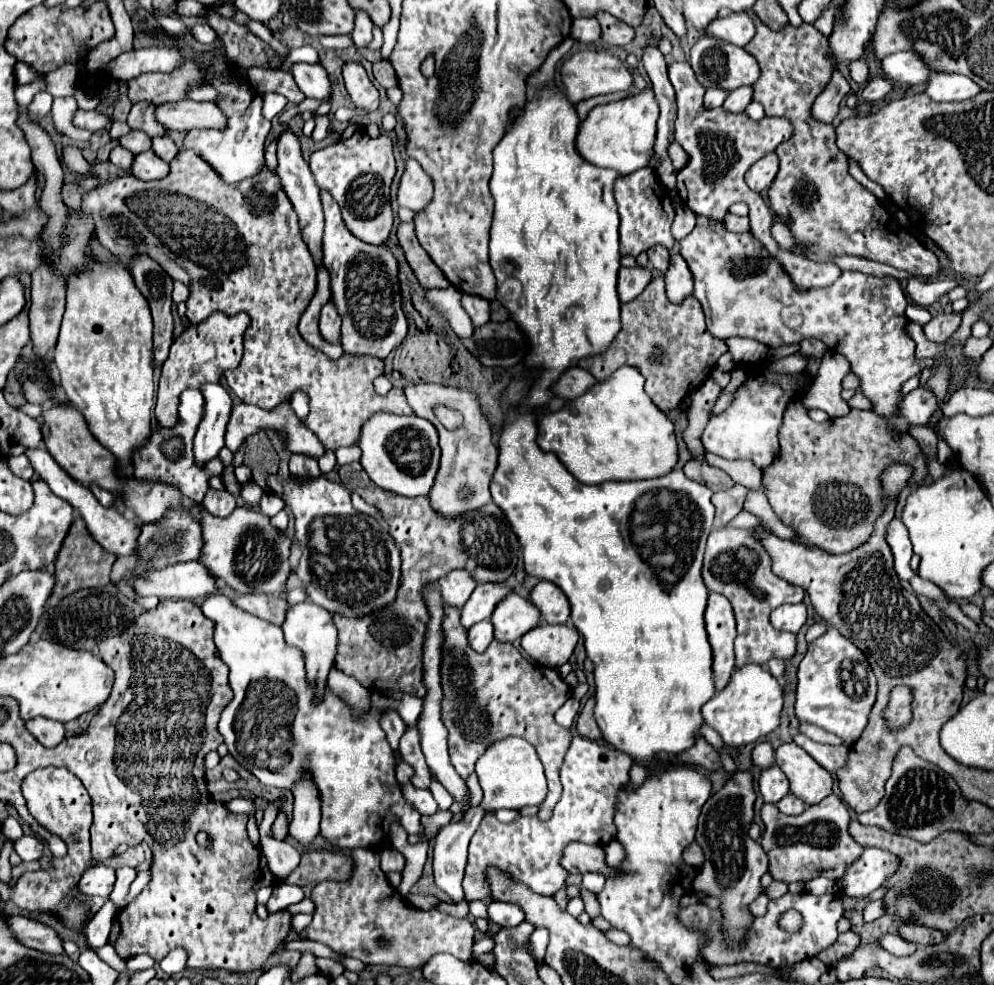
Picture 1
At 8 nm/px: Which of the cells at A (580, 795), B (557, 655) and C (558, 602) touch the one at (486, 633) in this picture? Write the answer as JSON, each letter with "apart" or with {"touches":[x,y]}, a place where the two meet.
{"A":"apart","B":"apart","C":"apart"}

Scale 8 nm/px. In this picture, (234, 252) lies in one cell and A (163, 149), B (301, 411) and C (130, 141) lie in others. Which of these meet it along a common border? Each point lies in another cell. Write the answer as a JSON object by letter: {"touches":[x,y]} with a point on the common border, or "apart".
{"A":{"touches":[174,157]},"B":{"touches":[308,401]},"C":"apart"}

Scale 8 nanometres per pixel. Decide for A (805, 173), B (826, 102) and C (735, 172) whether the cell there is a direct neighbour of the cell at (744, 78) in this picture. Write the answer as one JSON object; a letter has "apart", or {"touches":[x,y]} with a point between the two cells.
{"A":{"touches":[757,61]},"B":"apart","C":{"touches":[696,75]}}

